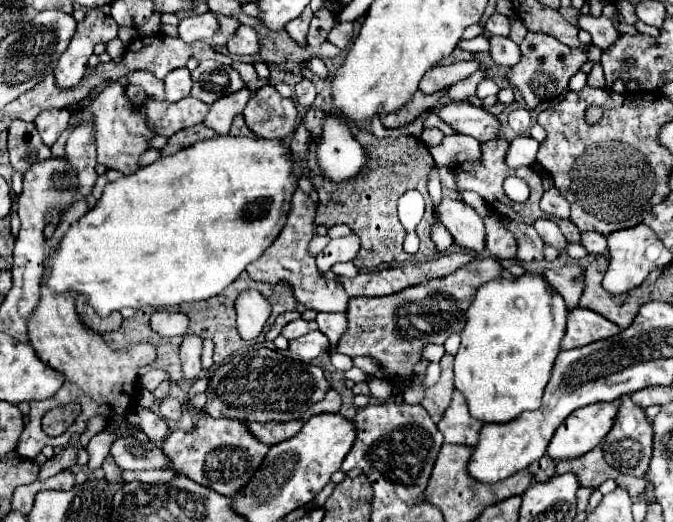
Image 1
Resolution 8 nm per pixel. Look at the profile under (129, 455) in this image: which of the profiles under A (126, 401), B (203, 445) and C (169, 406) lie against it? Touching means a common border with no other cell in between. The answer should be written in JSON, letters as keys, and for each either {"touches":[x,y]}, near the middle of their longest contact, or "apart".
{"A":"apart","B":{"touches":[167,456]},"C":"apart"}

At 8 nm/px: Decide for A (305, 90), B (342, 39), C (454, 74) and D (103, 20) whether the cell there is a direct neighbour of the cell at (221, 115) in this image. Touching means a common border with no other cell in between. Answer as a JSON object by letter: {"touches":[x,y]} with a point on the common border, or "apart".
{"A":"apart","B":"apart","C":"apart","D":"apart"}

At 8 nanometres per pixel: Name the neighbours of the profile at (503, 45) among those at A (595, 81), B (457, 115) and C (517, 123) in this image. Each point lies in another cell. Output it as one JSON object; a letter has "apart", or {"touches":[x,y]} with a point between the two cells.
{"A":"apart","B":"apart","C":"apart"}

